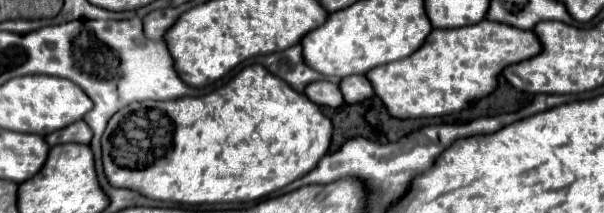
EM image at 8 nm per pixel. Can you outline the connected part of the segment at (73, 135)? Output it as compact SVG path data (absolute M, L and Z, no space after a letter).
M78 120L58 132L52 132L46 136L46 142L50 146L56 146L56 144L66 144L66 142L80 142L80 144L90 144L92 140L92 130L90 126L84 122L84 120Z

